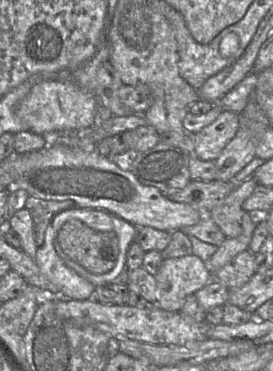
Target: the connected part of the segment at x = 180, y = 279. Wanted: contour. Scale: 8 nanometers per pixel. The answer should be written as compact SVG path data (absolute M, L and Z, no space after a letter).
M192 254L163 259L155 279L156 306L169 312L180 312L187 296L201 290L213 278L207 263Z

